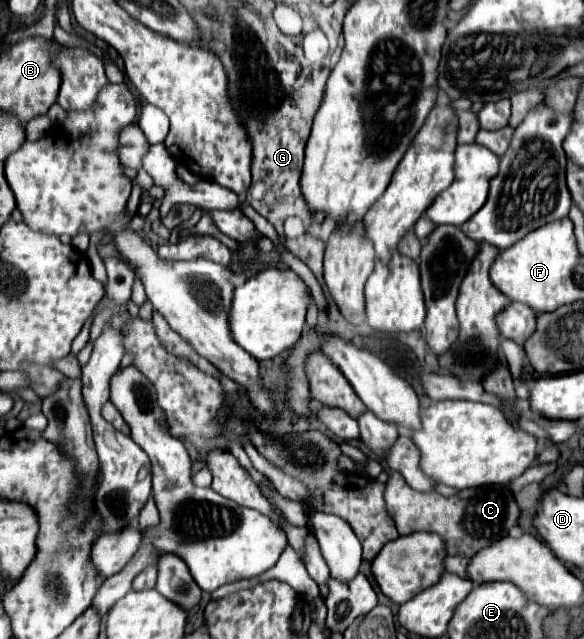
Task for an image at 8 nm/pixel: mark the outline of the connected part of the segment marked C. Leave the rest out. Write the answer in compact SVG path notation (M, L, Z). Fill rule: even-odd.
M391 471L385 483L385 509L393 519L399 535L411 535L415 531L437 533L443 543L447 555L473 557L479 549L499 541L509 535L511 527L517 525L519 507L505 485L483 485L463 489L453 497L443 497L439 493L419 493L411 489L401 473Z

